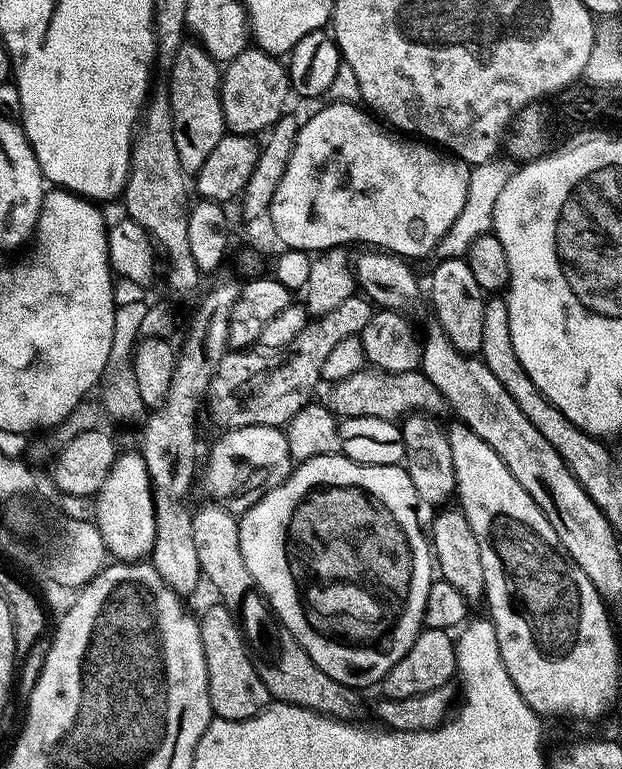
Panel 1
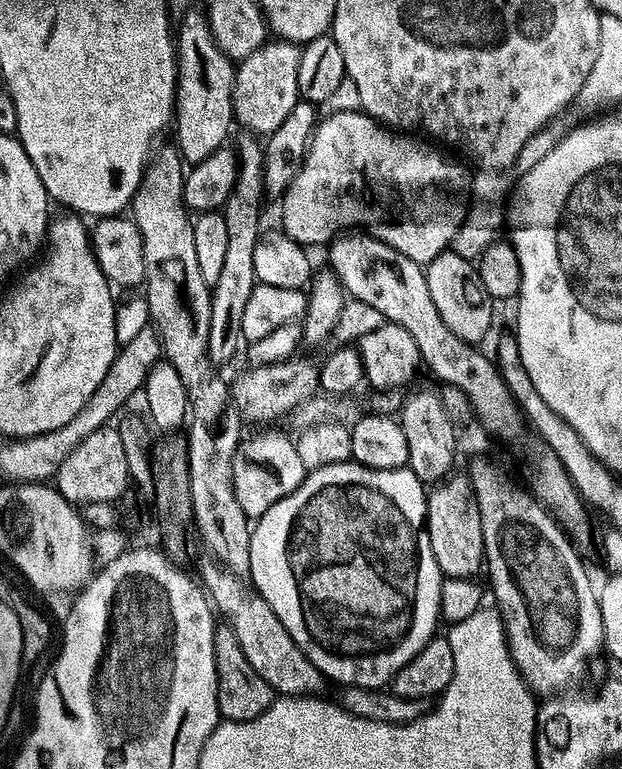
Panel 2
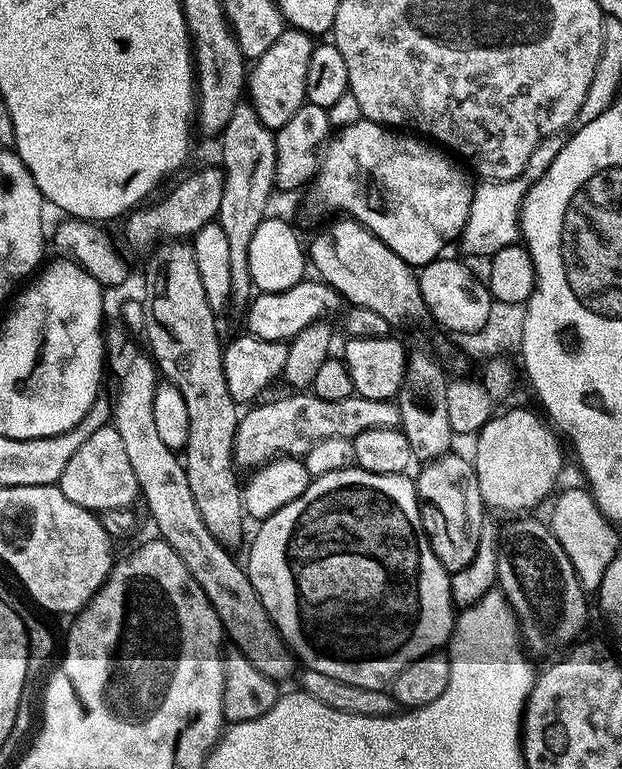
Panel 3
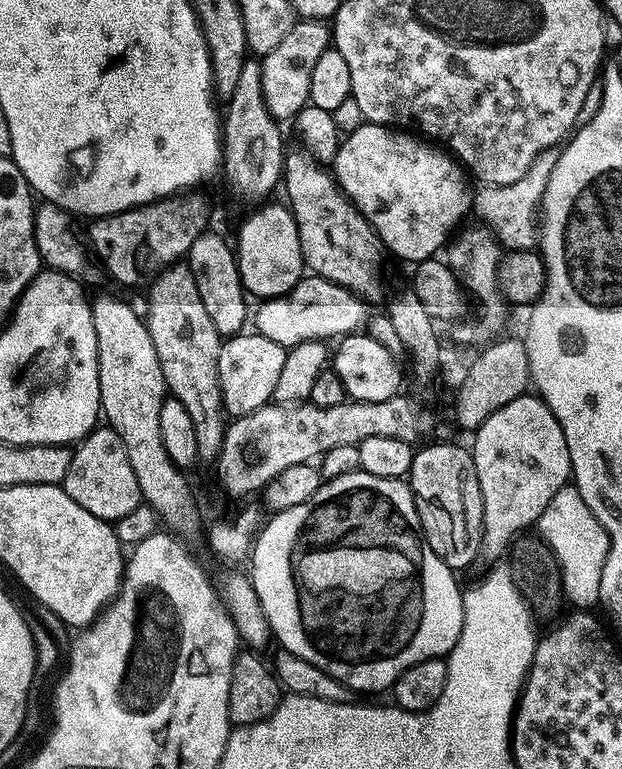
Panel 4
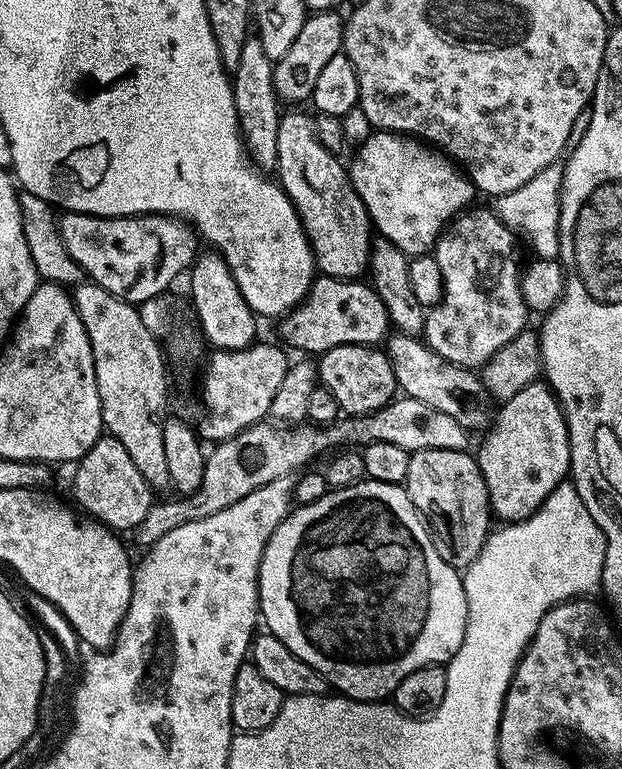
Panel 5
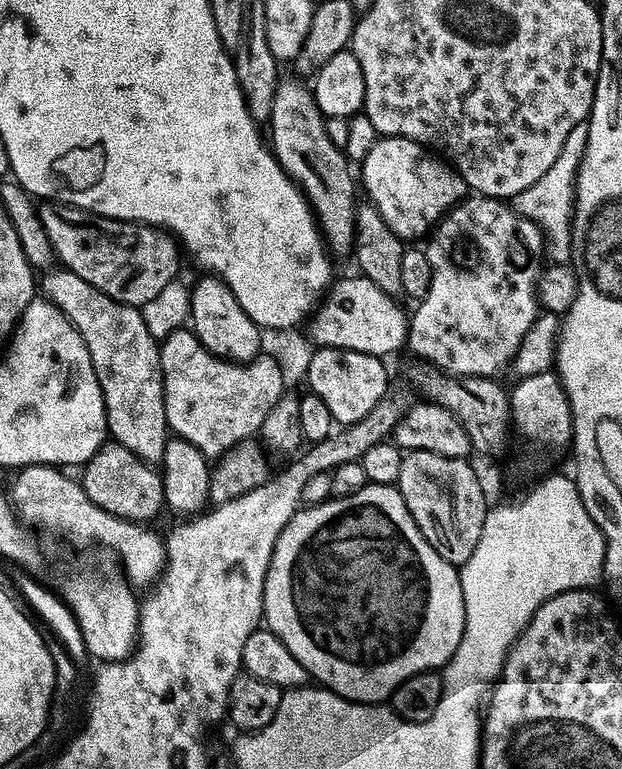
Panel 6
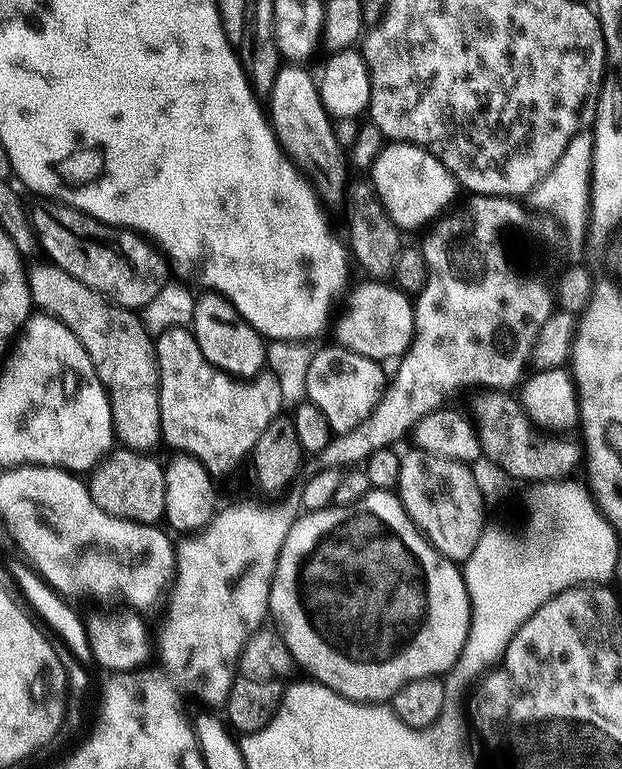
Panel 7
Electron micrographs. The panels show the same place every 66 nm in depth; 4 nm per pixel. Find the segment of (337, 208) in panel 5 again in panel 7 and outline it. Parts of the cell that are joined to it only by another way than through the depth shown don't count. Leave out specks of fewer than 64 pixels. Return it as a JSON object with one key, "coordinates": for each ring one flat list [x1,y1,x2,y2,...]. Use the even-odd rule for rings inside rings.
{"coordinates":[[284,62,276,71,274,86,270,93,272,99,270,123,276,131,276,138,280,141,281,148,307,173,313,185,321,193,336,191,339,193,346,184,346,175,344,176,346,152,336,141,334,120,324,109,317,77,311,76,304,68,307,67,296,62]]}

